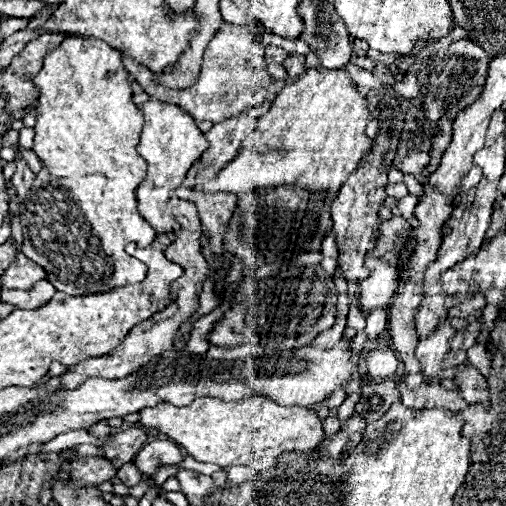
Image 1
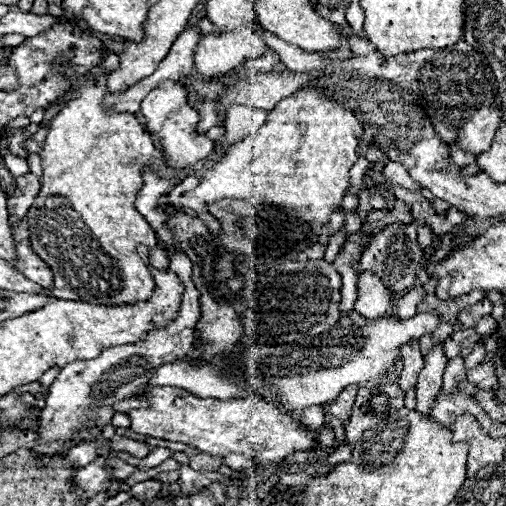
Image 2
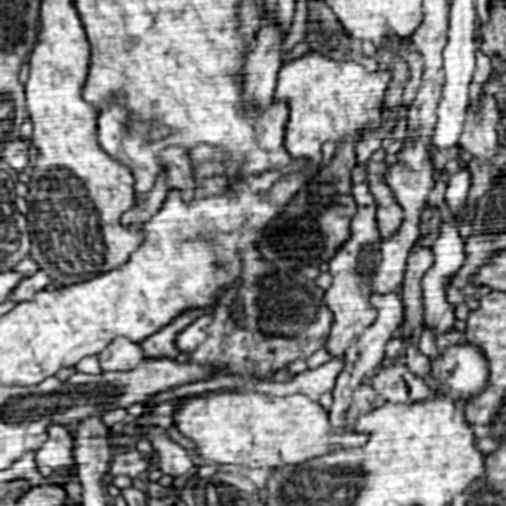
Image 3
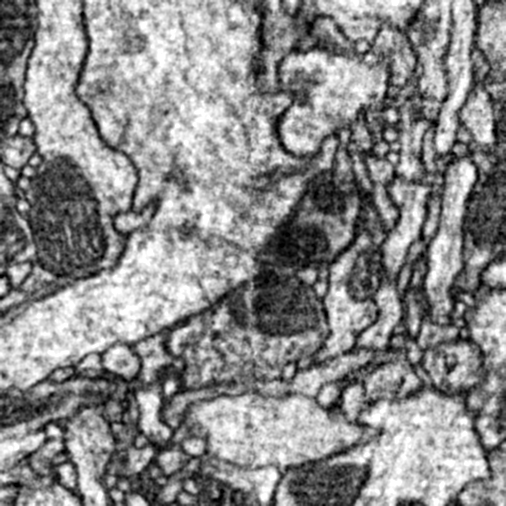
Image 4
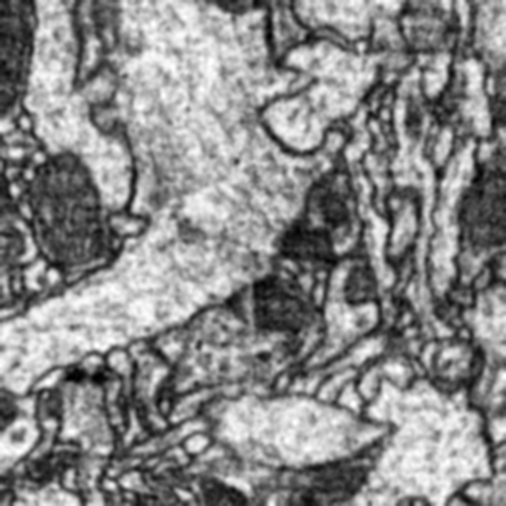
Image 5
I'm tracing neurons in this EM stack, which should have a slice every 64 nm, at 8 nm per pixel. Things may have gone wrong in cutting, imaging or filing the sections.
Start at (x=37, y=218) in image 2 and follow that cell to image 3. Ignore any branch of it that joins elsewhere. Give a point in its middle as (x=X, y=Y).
(x=76, y=200)

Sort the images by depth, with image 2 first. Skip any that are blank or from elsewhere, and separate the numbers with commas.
2, 1, 3, 4, 5

